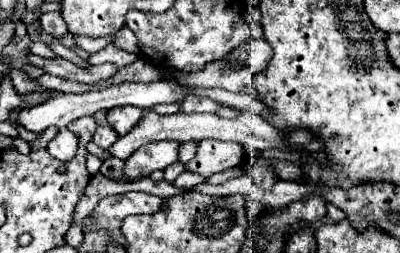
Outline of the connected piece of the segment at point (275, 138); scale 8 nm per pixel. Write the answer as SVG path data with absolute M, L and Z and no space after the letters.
M144 110L144 118L126 136L120 136L116 146L108 148L108 154L126 160L134 150L138 150L140 146L144 146L148 142L156 142L156 140L176 140L176 142L194 140L194 142L200 142L204 138L232 140L232 142L244 144L248 150L264 152L270 148L286 148L282 140L288 134L290 132L286 132L286 130L276 130L258 114L240 114L236 120L226 120L226 118L220 118L216 114L184 114L184 112L178 112L178 114L170 114L170 116L160 116L154 110Z

